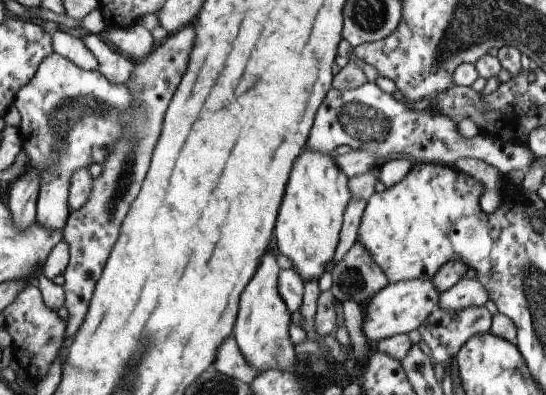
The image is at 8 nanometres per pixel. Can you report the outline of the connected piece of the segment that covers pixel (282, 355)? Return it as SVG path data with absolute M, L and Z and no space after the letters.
M276 252L265 254L261 258L261 264L251 278L251 282L245 286L239 298L239 310L237 310L237 320L231 336L235 339L236 347L244 361L258 373L269 369L285 370L293 372L295 376L300 376L294 372L298 368L295 359L293 342L289 340L288 326L291 322L291 314L281 300L276 289L276 278L280 269L275 261Z

